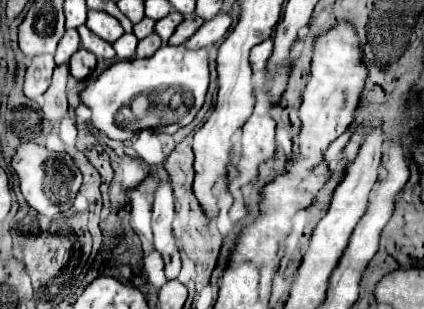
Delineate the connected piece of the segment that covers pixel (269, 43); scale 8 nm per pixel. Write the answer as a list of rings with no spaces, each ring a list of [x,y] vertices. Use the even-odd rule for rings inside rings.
[[[265,40],[265,42],[261,42],[257,48],[253,48],[253,50],[251,50],[251,58],[249,58],[251,70],[253,70],[253,72],[265,70],[271,54],[273,54],[273,40]]]

